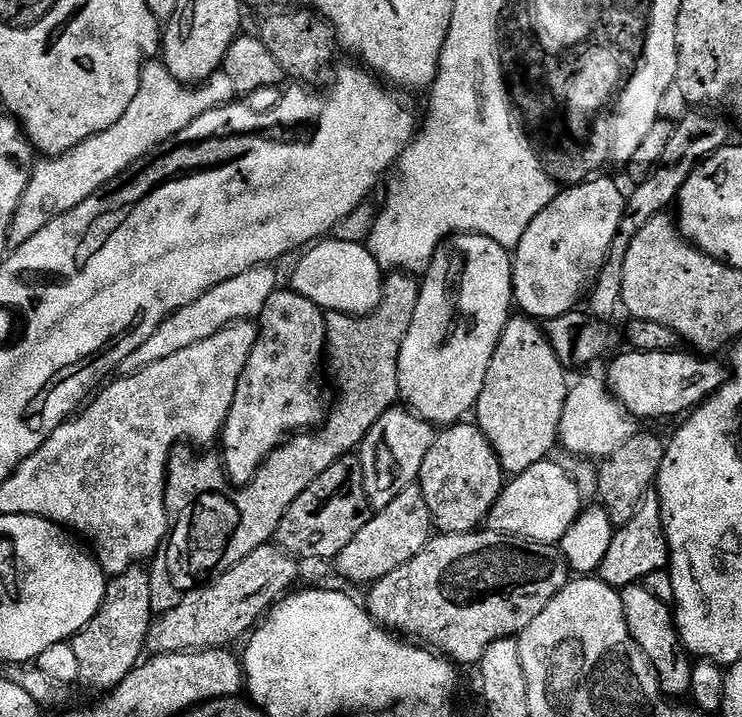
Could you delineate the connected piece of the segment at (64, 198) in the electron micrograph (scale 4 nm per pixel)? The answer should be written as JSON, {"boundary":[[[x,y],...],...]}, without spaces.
{"boundary":[[[145,59],[138,82],[138,94],[134,94],[134,102],[130,102],[126,114],[122,114],[122,118],[118,118],[118,122],[114,122],[110,130],[102,130],[86,138],[86,142],[74,146],[66,154],[41,159],[41,164],[39,161],[35,165],[20,205],[12,215],[12,225],[8,227],[9,249],[22,246],[22,242],[30,242],[30,238],[34,238],[34,234],[38,234],[42,226],[86,202],[86,198],[105,188],[127,168],[134,166],[141,158],[149,156],[155,148],[190,126],[194,118],[202,118],[202,114],[210,110],[233,103],[237,96],[233,80],[222,70],[202,84],[189,86],[178,82],[174,74],[170,74],[163,59]]]}

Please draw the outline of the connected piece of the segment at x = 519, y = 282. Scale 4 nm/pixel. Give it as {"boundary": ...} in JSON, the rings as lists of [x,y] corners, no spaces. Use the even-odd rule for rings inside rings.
{"boundary":[[[600,177],[590,178],[559,191],[546,209],[531,220],[519,246],[514,250],[513,299],[517,307],[531,319],[549,321],[573,311],[579,305],[577,302],[582,292],[585,293],[600,274],[618,226],[621,225],[626,202],[624,190],[621,191],[614,181]]]}

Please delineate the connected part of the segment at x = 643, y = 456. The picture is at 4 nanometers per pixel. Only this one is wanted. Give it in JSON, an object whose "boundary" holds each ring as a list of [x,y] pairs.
{"boundary":[[[637,431],[614,454],[610,454],[601,464],[596,476],[596,488],[600,491],[599,503],[608,509],[613,525],[629,524],[636,516],[645,496],[656,483],[656,475],[662,470],[662,458],[666,444],[652,432]]]}

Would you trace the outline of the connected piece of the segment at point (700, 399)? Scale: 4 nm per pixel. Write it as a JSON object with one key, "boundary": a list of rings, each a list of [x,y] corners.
{"boundary":[[[624,350],[624,353],[609,366],[608,376],[606,375],[606,383],[617,402],[640,422],[656,420],[659,416],[683,417],[691,413],[693,408],[700,407],[704,401],[716,395],[725,379],[725,365],[723,368],[716,358],[701,358],[684,350],[675,352]]]}

